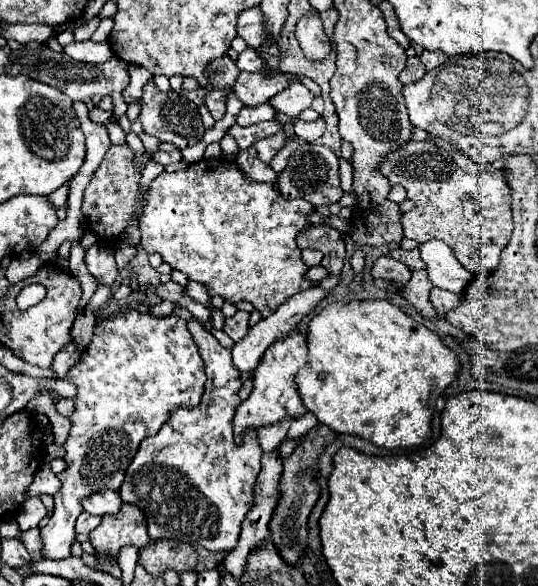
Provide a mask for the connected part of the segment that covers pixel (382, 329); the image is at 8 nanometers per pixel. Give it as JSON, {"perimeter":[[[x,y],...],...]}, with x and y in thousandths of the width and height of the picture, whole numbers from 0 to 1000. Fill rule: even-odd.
{"perimeter":[[[719,514],[612,517],[578,544],[571,585],[571,623],[548,643],[563,691],[589,708],[597,725],[626,739],[667,742],[716,766],[757,766],[797,749],[812,677],[857,630],[853,609],[820,585],[812,568]]]}

